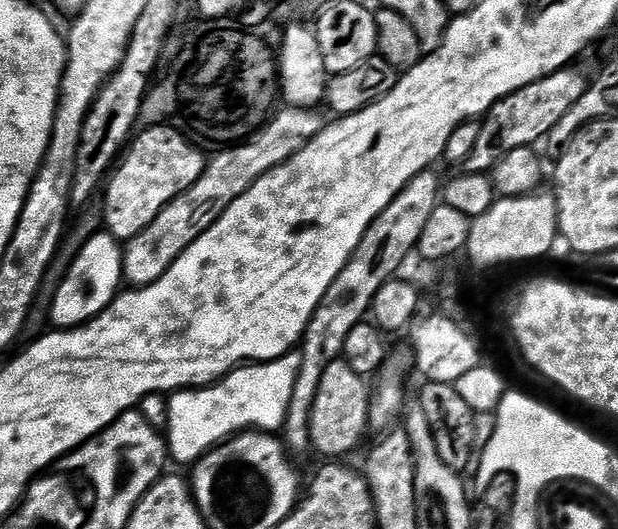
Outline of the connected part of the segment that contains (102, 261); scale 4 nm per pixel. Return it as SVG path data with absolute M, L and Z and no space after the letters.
M107 231L94 234L78 251L50 307L49 321L54 330L64 331L74 329L76 325L85 325L112 303L123 285L122 256L122 242L116 241Z

